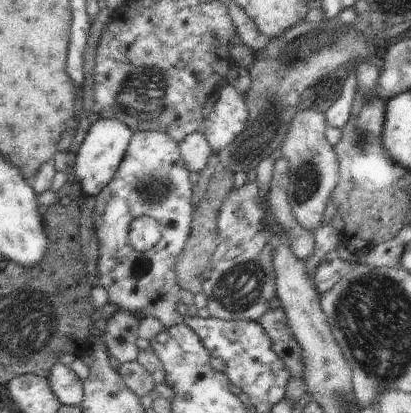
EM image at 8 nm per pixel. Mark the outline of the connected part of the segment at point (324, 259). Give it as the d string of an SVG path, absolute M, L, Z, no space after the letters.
M331 222L320 224L313 232L315 237L315 253L306 260L306 266L312 280L317 284L317 273L327 264L331 252L339 245L339 231Z

